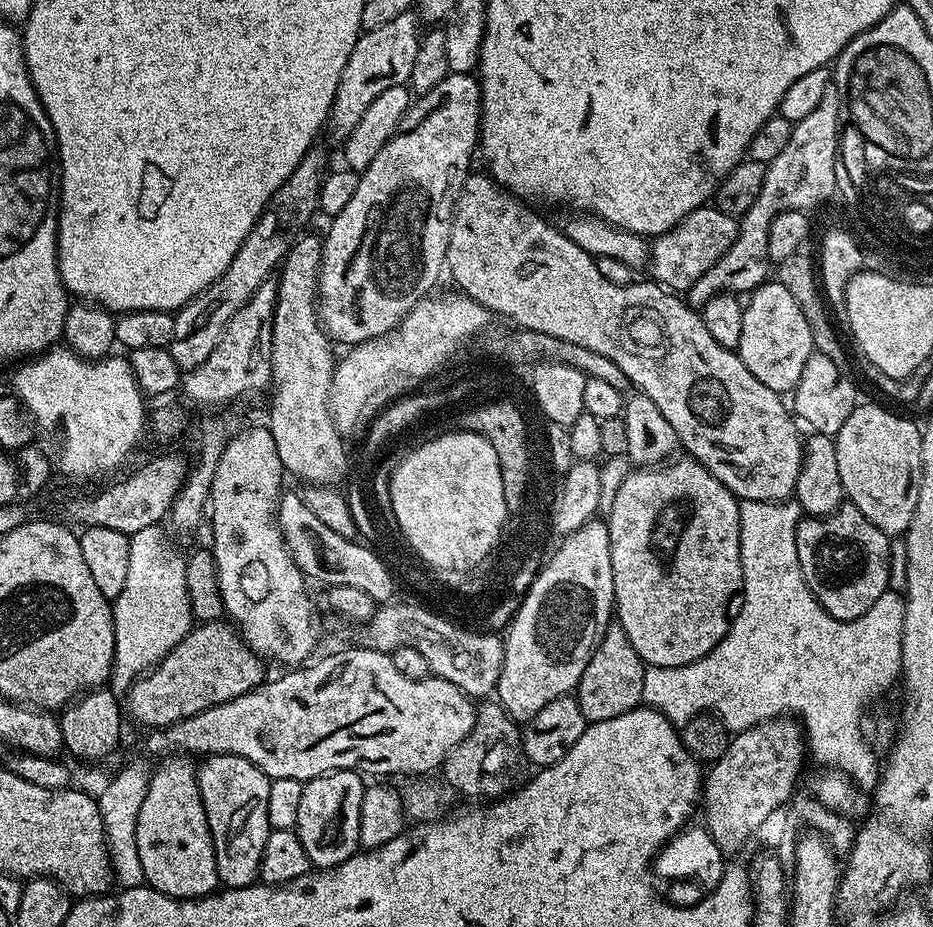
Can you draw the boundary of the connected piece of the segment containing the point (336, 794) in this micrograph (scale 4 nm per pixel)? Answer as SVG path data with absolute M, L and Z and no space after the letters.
M339 768L307 781L302 790L302 802L298 806L298 822L294 831L302 842L302 850L310 858L312 868L333 868L346 858L356 855L360 848L358 822L362 818L362 798L366 781L359 771Z

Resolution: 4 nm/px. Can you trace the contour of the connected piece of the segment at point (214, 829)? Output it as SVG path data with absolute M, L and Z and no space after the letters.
M212 754L201 760L204 761L199 761L196 781L202 794L202 806L206 810L206 822L210 826L220 884L224 888L245 888L247 884L257 883L262 852L266 850L266 838L272 831L270 818L266 818L266 805L270 799L272 781L262 770L258 770L258 766L254 766L254 762L241 756Z

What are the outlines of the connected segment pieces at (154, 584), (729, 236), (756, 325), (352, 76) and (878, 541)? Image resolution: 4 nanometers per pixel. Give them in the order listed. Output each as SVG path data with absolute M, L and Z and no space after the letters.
M163 527L147 528L146 530L138 530L138 534L130 537L130 566L126 570L126 586L122 586L122 594L118 594L118 598L112 604L112 621L114 622L114 658L112 659L112 675L110 677L110 690L117 696L123 697L132 688L132 683L139 678L140 675L147 673L156 667L158 661L161 660L170 650L174 650L174 646L178 646L178 642L182 642L182 638L186 638L186 634L194 626L194 617L190 610L189 598L186 594L186 574L184 573L185 557L180 556L180 552L174 545L168 541L169 533L163 532Z
M715 206L695 208L682 222L651 241L647 262L647 267L652 268L651 279L677 294L687 293L688 288L730 250L739 229L737 217L722 214Z
M765 282L747 297L738 351L742 362L746 362L746 370L750 370L762 386L770 386L770 390L781 394L795 393L798 378L802 378L802 369L806 366L806 358L812 356L814 345L806 314L802 314L798 302L794 302L794 294L790 294L786 286Z
M412 10L398 14L398 18L383 26L361 31L360 37L354 42L354 50L350 50L350 58L346 58L342 78L338 78L338 90L328 115L326 132L332 135L337 146L344 144L380 94L391 87L409 83L410 70L414 70L414 58L418 54L421 37L422 21Z
M850 502L841 504L837 512L826 517L808 516L801 519L796 528L798 542L798 562L806 578L806 586L814 594L816 601L834 618L853 620L884 592L889 591L890 554L892 540L858 506Z

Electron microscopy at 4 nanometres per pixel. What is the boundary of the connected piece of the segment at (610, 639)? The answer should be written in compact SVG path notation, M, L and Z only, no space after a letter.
M618 622L609 624L586 670L582 670L582 678L574 690L584 720L587 723L597 724L641 707L642 678L645 667L638 650L630 646L630 638L626 638L626 630L622 630Z

